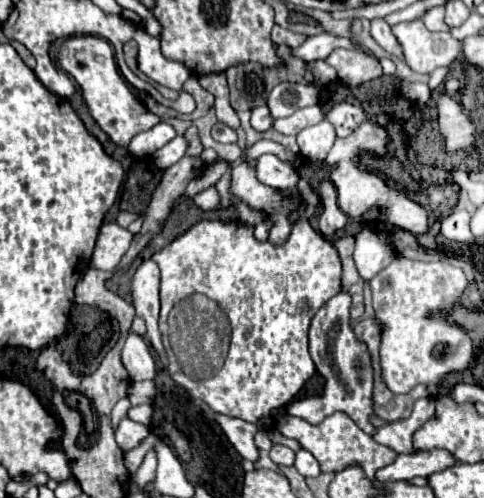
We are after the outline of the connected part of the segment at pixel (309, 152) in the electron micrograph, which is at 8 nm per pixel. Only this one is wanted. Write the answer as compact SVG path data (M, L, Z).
M322 120L320 124L308 126L298 134L300 154L312 162L324 162L334 140L336 140L334 126L328 120Z

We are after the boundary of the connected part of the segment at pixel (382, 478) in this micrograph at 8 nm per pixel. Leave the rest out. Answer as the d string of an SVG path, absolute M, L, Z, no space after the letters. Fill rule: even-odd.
M432 450L432 452L416 452L416 454L400 454L392 464L376 470L378 482L398 482L410 480L414 476L428 476L434 472L452 466L456 460L446 450Z

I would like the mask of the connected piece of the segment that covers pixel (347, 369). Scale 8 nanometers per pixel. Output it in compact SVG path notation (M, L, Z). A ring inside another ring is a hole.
M340 292L334 298L330 298L312 318L310 324L310 356L316 364L318 374L324 376L324 390L318 396L304 396L300 400L294 400L286 404L286 412L292 416L300 416L312 424L322 422L326 416L334 412L344 412L350 416L358 428L362 428L366 434L374 434L374 426L368 422L368 416L372 414L372 366L370 366L370 354L356 342L350 326L350 294Z

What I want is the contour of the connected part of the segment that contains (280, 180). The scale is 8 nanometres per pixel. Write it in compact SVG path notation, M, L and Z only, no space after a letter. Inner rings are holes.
M262 154L256 162L256 176L262 184L288 190L298 184L298 172L274 154Z

